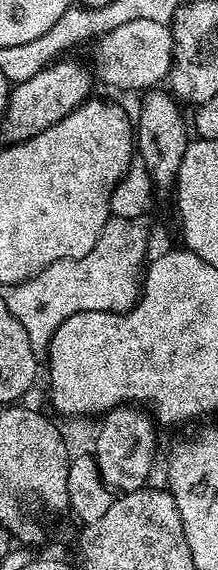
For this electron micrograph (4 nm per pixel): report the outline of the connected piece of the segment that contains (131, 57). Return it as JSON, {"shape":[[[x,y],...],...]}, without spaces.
{"shape":[[[133,20],[130,24],[121,24],[121,28],[113,28],[105,36],[94,43],[95,66],[94,73],[107,86],[116,86],[119,90],[139,90],[146,92],[160,85],[159,81],[166,79],[171,73],[171,62],[175,59],[175,41],[171,35],[170,25],[157,20]]]}

